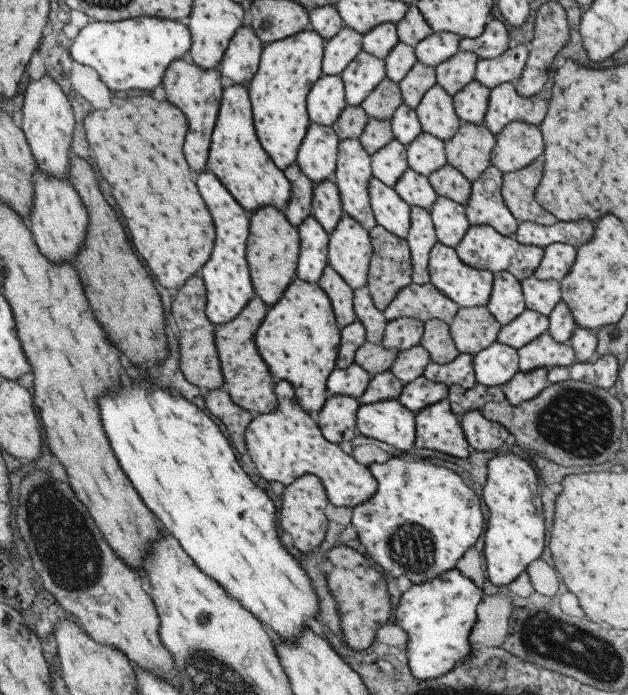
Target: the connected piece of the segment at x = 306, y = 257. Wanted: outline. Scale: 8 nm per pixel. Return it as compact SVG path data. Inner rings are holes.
M312 215L297 230L300 253L296 276L309 283L318 283L328 265L329 235Z

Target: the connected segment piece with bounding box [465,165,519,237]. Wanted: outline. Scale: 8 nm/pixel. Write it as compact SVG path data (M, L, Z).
M490 166L486 171L471 184L471 196L468 200L468 205L465 207L465 214L467 215L469 226L490 226L502 236L514 237L519 223L516 218L512 216L508 206L504 203L502 197L501 186L503 182L503 174L495 168Z

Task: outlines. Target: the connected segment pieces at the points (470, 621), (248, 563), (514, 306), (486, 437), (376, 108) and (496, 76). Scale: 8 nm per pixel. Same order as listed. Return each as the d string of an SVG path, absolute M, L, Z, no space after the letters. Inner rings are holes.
M456 568L402 594L396 624L407 632L407 664L417 679L442 676L470 654L469 636L477 623L477 606L484 596L481 587Z
M146 382L134 384L128 394L106 394L98 404L104 430L122 470L132 480L144 504L180 542L184 552L198 564L198 568L202 568L202 572L206 572L206 576L218 580L218 584L222 584L234 600L248 608L262 624L268 624L282 640L296 641L302 630L309 628L308 620L320 610L318 594L312 588L308 574L300 568L300 562L278 538L274 503L242 469L234 455L234 448L218 425L188 400L152 386L148 390Z
M510 272L494 273L487 307L501 326L518 318L525 309L521 282Z
M479 410L465 412L461 417L466 440L482 452L498 450L505 441L505 432L498 423L488 420Z
M385 77L362 102L362 108L369 119L391 121L396 110L403 104L402 94L396 82Z
M518 44L494 59L479 59L474 80L492 90L505 83L516 84L526 67L529 45Z

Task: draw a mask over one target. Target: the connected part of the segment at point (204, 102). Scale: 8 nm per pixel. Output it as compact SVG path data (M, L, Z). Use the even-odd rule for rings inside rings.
M176 59L165 70L163 84L168 100L186 114L190 124L190 130L184 142L186 160L192 166L192 170L202 172L208 162L208 148L211 146L211 137L219 114L225 81L216 69L206 70L194 64L188 64L186 60Z

